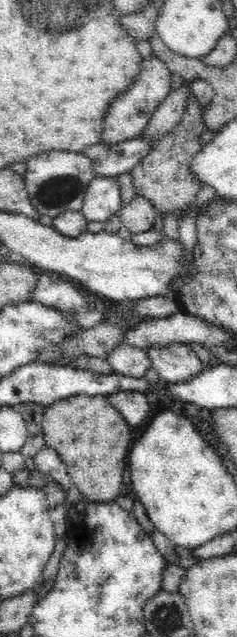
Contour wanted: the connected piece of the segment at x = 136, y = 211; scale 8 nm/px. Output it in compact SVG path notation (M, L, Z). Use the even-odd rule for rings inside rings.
M140 195L123 205L116 214L120 216L122 226L132 233L142 233L157 227L161 217L150 200Z

